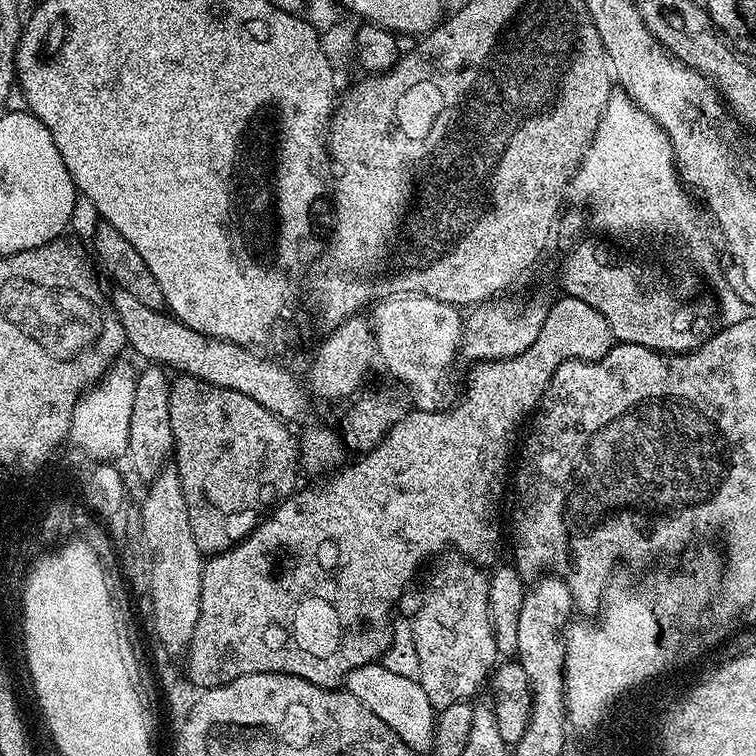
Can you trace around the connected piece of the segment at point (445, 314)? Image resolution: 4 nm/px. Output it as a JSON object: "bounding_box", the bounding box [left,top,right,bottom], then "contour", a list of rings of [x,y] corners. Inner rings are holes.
{"bounding_box":[371,292,466,412],"contour":[[[407,292],[384,297],[371,312],[379,359],[384,359],[389,374],[398,383],[408,387],[412,395],[411,407],[422,412],[441,411],[445,404],[440,383],[447,378],[448,367],[455,362],[456,356],[458,360],[464,339],[466,320],[461,309],[455,304],[430,298],[425,292]]]}

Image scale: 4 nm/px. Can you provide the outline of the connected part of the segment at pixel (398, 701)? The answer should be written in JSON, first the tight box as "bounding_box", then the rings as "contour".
{"bounding_box":[346,662,437,754],"contour":[[[384,662],[358,666],[348,676],[346,691],[351,696],[356,696],[366,710],[378,714],[410,750],[417,754],[428,754],[432,751],[432,744],[436,740],[436,718],[437,713],[432,707],[430,698],[426,698],[426,690],[422,690],[419,679],[403,676],[392,668],[387,668]]]}

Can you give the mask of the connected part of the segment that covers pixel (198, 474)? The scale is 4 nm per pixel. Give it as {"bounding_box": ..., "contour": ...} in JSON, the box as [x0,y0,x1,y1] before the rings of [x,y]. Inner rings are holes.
{"bounding_box":[169,375,302,544],"contour":[[[177,375],[171,381],[169,390],[169,418],[175,440],[174,467],[182,482],[190,514],[190,530],[196,528],[194,536],[200,536],[200,544],[204,544],[208,536],[216,540],[216,536],[220,536],[220,524],[224,524],[224,516],[228,516],[228,512],[236,512],[236,508],[248,500],[248,496],[244,496],[244,480],[248,480],[248,476],[244,476],[244,452],[252,456],[252,468],[256,468],[252,476],[256,476],[256,480],[264,476],[264,464],[268,464],[268,480],[272,486],[284,484],[296,476],[296,463],[301,463],[302,448],[297,437],[296,440],[292,437],[289,425],[266,410],[266,406],[254,402],[254,398],[238,394],[238,390],[207,384],[193,376]]]}

